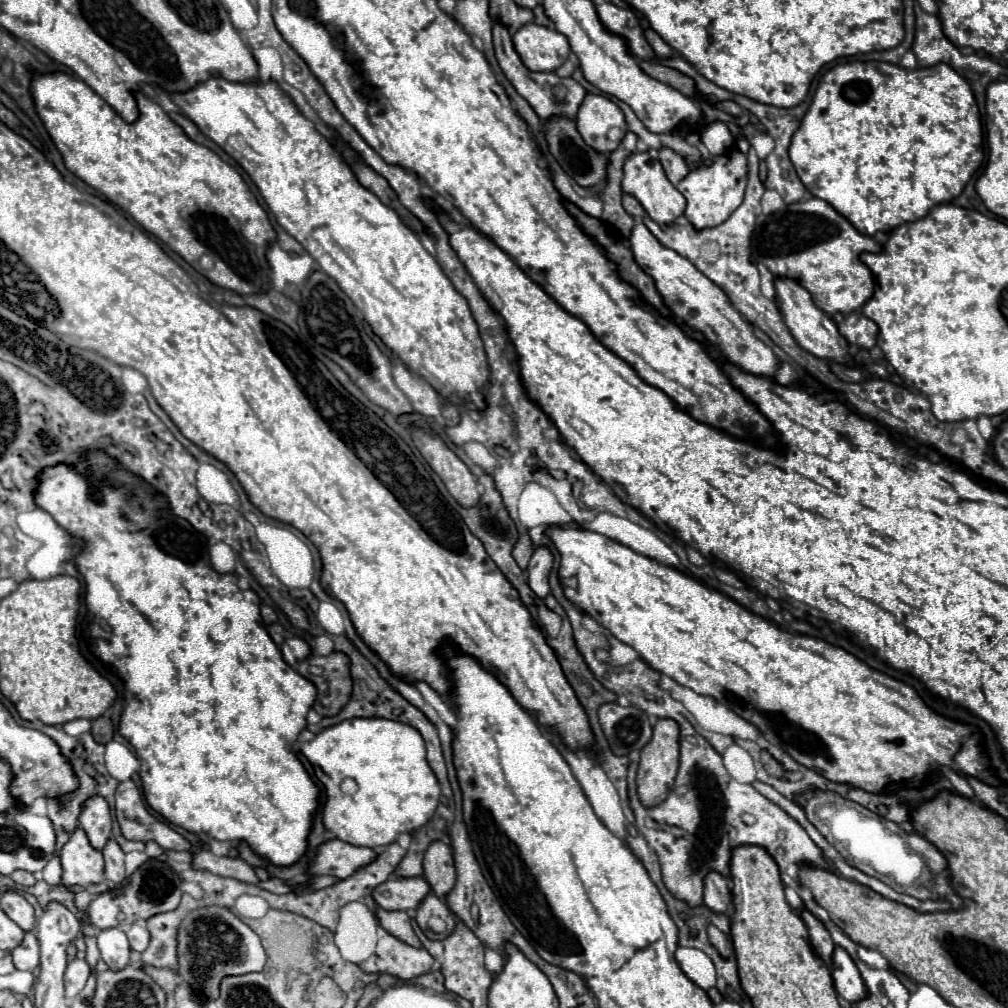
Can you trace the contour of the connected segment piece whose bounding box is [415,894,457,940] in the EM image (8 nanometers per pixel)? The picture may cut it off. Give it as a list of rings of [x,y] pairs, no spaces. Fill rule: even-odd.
[[[429,894],[429,896],[421,902],[421,906],[417,908],[415,920],[417,920],[419,928],[425,932],[425,936],[431,940],[441,940],[446,938],[453,932],[453,928],[455,928],[455,924],[457,924],[457,918],[455,918],[455,914],[449,910],[447,902],[441,900],[441,898],[437,898],[435,894]],[[431,916],[439,916],[439,918],[445,920],[446,930],[444,932],[436,933],[427,928],[427,920],[429,920]]]

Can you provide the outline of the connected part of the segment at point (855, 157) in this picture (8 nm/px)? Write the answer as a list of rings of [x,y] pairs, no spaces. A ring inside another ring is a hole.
[[[847,62],[847,64],[839,64],[835,68],[831,68],[819,82],[817,90],[815,90],[815,98],[801,122],[801,128],[793,134],[793,142],[789,148],[789,158],[801,178],[801,182],[805,184],[805,188],[825,200],[827,204],[831,204],[837,212],[841,212],[861,234],[873,236],[875,232],[891,232],[893,228],[905,224],[905,222],[915,222],[919,218],[923,218],[933,206],[941,204],[941,202],[949,202],[953,198],[957,198],[965,184],[971,180],[971,176],[979,170],[985,154],[983,154],[983,130],[981,130],[981,120],[979,120],[979,108],[977,102],[973,98],[971,86],[957,76],[957,72],[953,68],[949,68],[949,64],[935,64],[929,68],[915,68],[915,70],[905,70],[899,68],[895,64],[887,64],[887,62]]]

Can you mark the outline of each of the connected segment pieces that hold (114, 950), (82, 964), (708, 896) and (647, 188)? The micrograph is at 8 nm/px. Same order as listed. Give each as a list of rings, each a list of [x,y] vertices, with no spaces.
[[[107,928],[97,936],[97,946],[101,958],[107,962],[111,970],[121,970],[129,962],[129,942],[123,930]]]
[[[73,958],[67,964],[67,970],[65,970],[65,996],[67,998],[75,998],[83,990],[89,972],[91,970],[89,970],[89,966],[87,966],[85,960]]]
[[[711,872],[705,878],[705,906],[715,914],[727,914],[731,910],[731,888],[729,882],[717,874]]]
[[[649,152],[631,154],[627,158],[623,166],[623,192],[635,196],[641,202],[641,206],[647,210],[651,220],[655,220],[659,226],[673,224],[685,212],[685,196],[667,180],[661,162],[657,158],[651,160]]]

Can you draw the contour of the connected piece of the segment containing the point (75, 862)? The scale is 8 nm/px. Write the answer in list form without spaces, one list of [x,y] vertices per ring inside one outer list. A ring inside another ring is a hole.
[[[77,828],[69,842],[61,848],[61,866],[63,866],[63,886],[89,886],[95,882],[105,882],[103,856],[87,840],[87,834]]]

